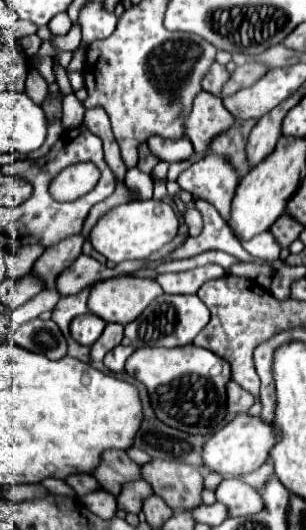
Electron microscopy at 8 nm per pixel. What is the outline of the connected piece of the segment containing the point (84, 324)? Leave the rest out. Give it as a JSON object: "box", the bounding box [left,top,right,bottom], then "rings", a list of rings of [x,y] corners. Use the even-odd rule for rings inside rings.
{"box":[70,313,106,345],"rings":[[[84,313],[84,317],[74,317],[70,325],[70,333],[80,345],[92,345],[102,335],[104,327],[106,321],[100,321],[100,317],[92,313]]]}

